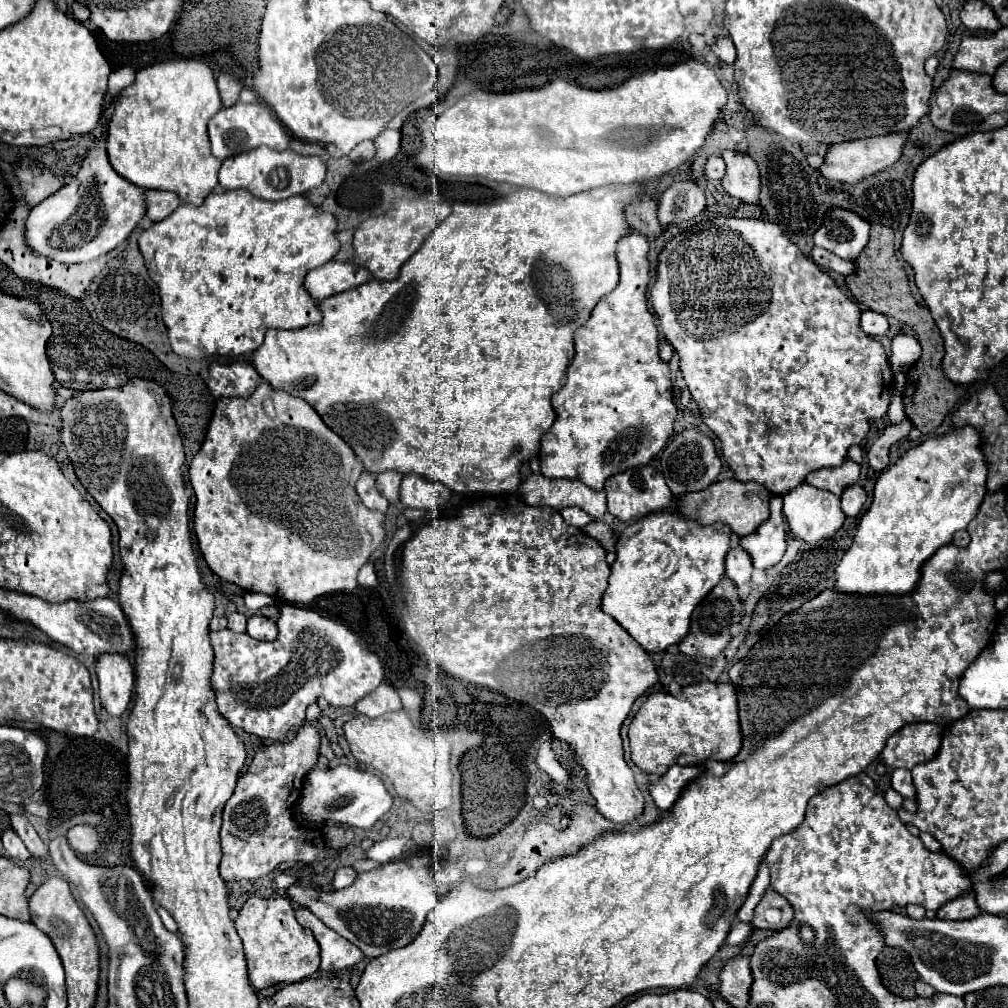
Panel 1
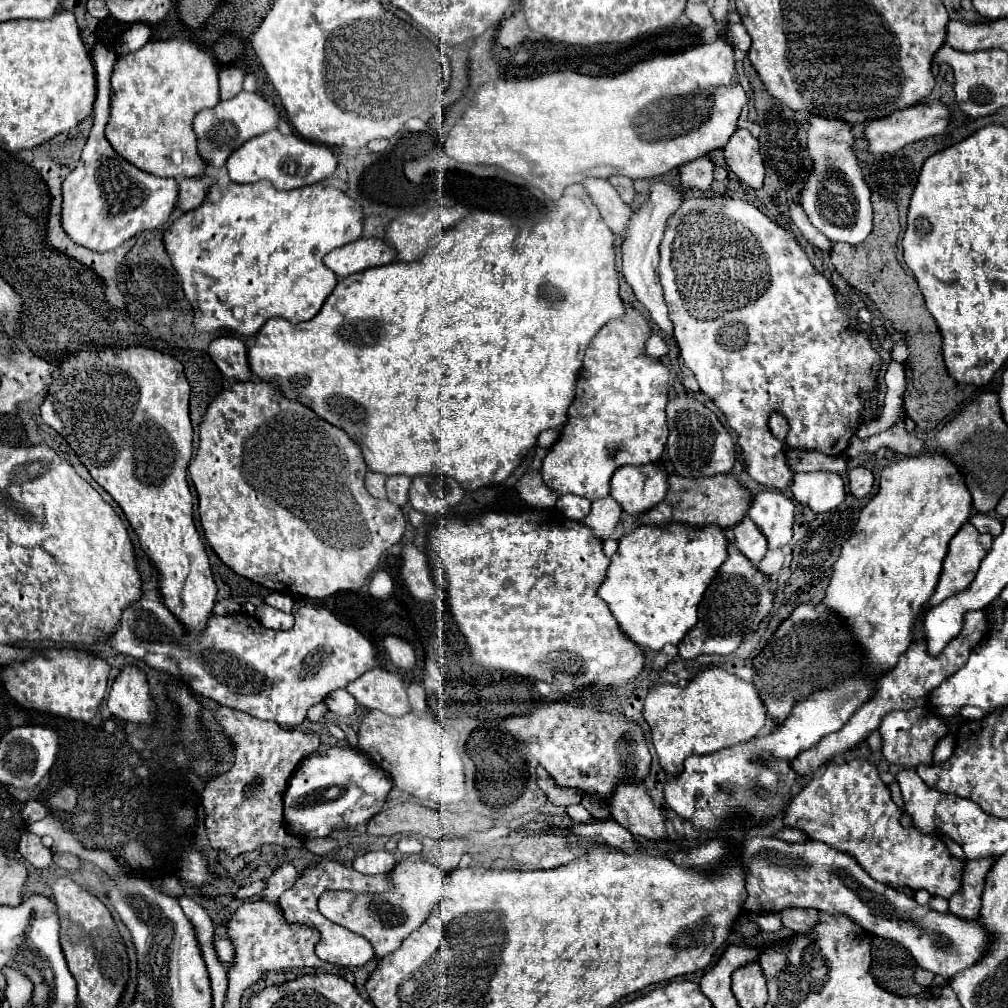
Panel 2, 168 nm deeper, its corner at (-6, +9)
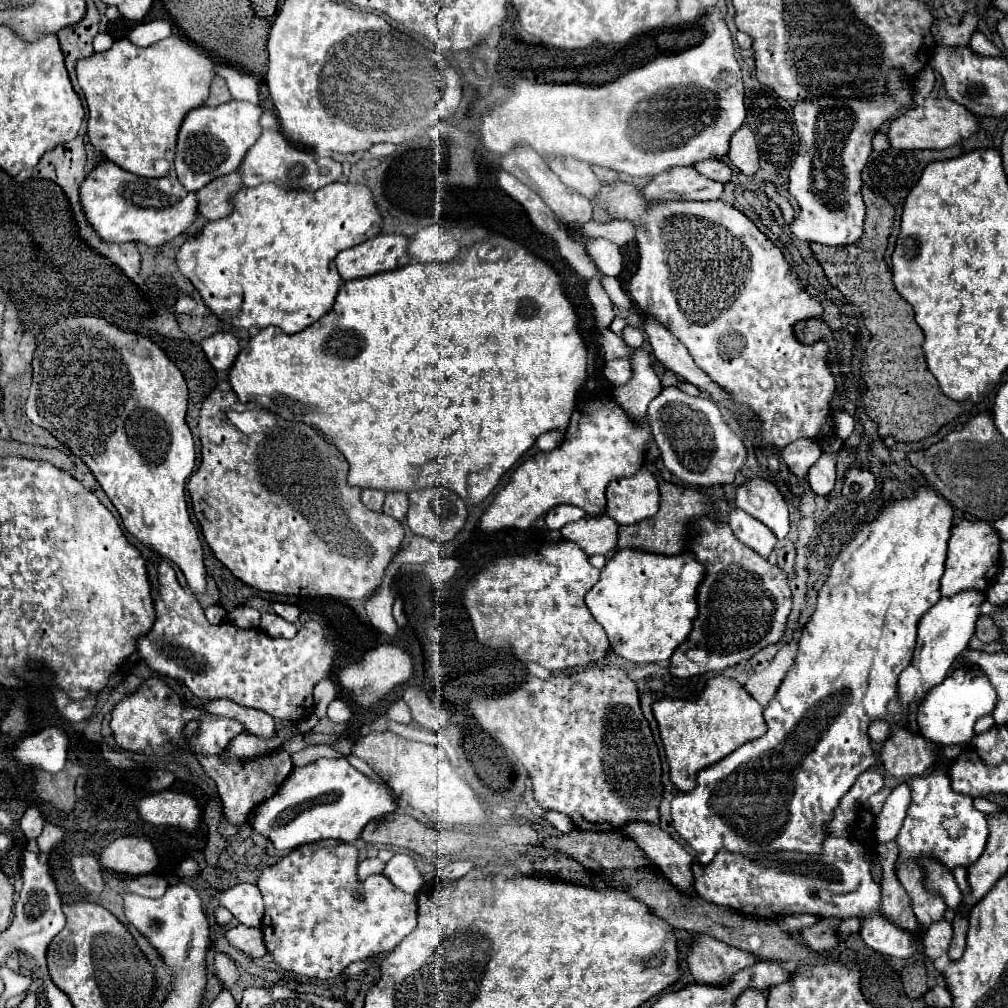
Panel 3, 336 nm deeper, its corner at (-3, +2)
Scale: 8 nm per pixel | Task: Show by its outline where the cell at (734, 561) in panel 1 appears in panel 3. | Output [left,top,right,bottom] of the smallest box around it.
[729,508,777,558]

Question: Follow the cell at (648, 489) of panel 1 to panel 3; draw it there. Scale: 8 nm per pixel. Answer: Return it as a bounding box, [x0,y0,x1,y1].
[607,468,659,524]

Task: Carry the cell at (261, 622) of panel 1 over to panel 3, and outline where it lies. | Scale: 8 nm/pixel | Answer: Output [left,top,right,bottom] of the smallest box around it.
[259,614,297,638]

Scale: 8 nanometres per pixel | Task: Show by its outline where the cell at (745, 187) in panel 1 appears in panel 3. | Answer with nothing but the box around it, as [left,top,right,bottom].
[727,124,759,178]

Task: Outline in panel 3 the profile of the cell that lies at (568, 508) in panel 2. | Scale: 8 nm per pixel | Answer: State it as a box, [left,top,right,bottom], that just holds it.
[545,504,585,530]

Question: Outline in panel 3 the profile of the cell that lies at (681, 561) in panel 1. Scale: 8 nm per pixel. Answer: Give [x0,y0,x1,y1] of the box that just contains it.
[585,548,705,664]

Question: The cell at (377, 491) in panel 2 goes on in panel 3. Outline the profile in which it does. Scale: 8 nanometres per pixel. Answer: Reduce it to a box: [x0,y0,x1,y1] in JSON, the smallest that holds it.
[361,488,385,512]

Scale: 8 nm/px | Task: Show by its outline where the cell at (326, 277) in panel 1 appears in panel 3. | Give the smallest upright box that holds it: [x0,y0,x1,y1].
[335,234,411,280]

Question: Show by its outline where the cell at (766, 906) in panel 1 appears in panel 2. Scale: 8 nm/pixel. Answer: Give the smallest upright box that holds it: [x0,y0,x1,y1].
[778,909,818,933]

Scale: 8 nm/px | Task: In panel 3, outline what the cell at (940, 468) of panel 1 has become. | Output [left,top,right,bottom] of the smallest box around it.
[671,486,953,864]

